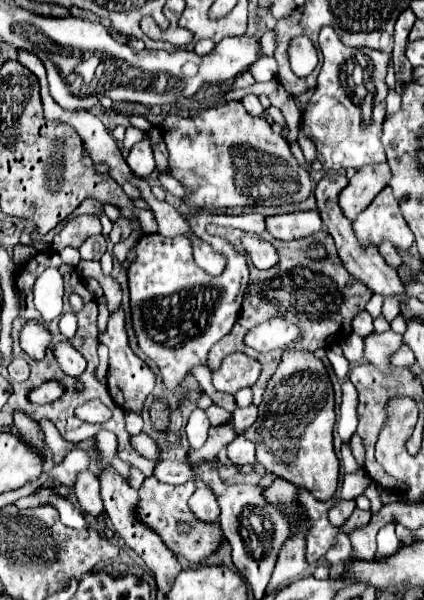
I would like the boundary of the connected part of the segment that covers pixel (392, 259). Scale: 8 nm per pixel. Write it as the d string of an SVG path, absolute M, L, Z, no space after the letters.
M380 245L378 251L380 251L380 255L386 259L386 263L388 263L390 267L394 267L394 269L400 269L400 267L402 267L402 259L400 259L398 251L392 249L392 245Z

